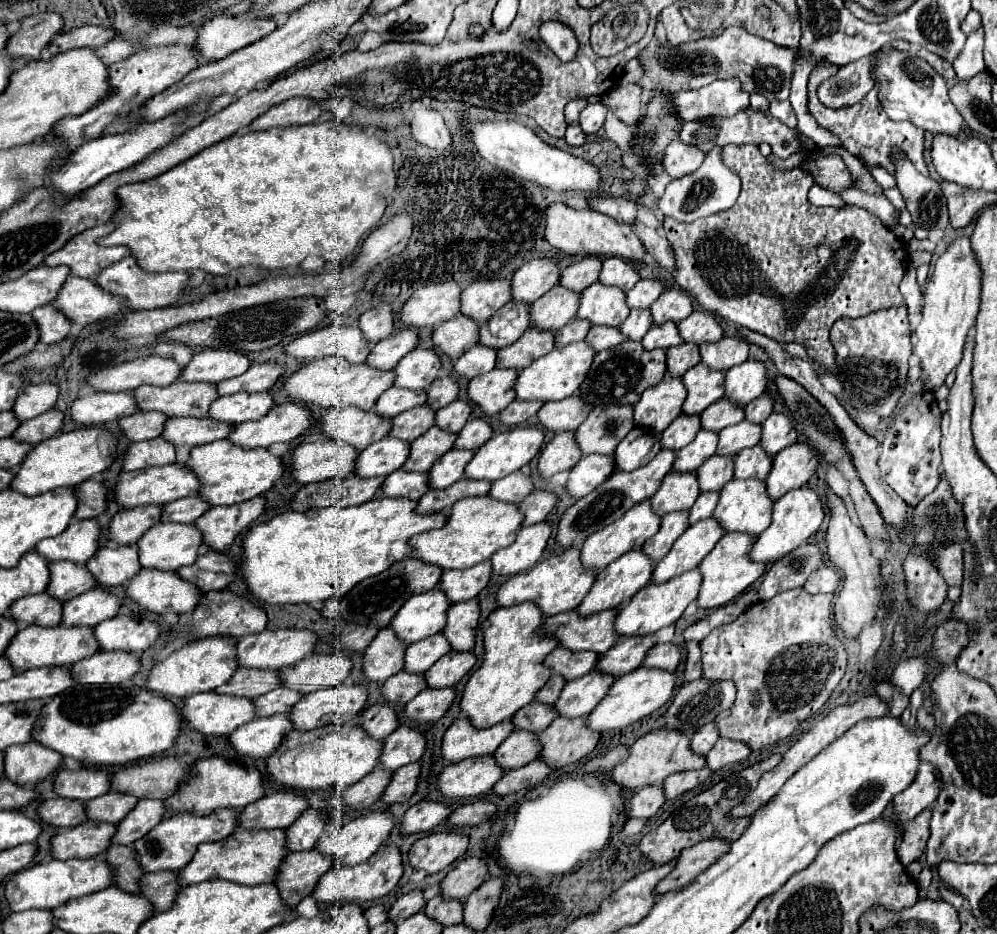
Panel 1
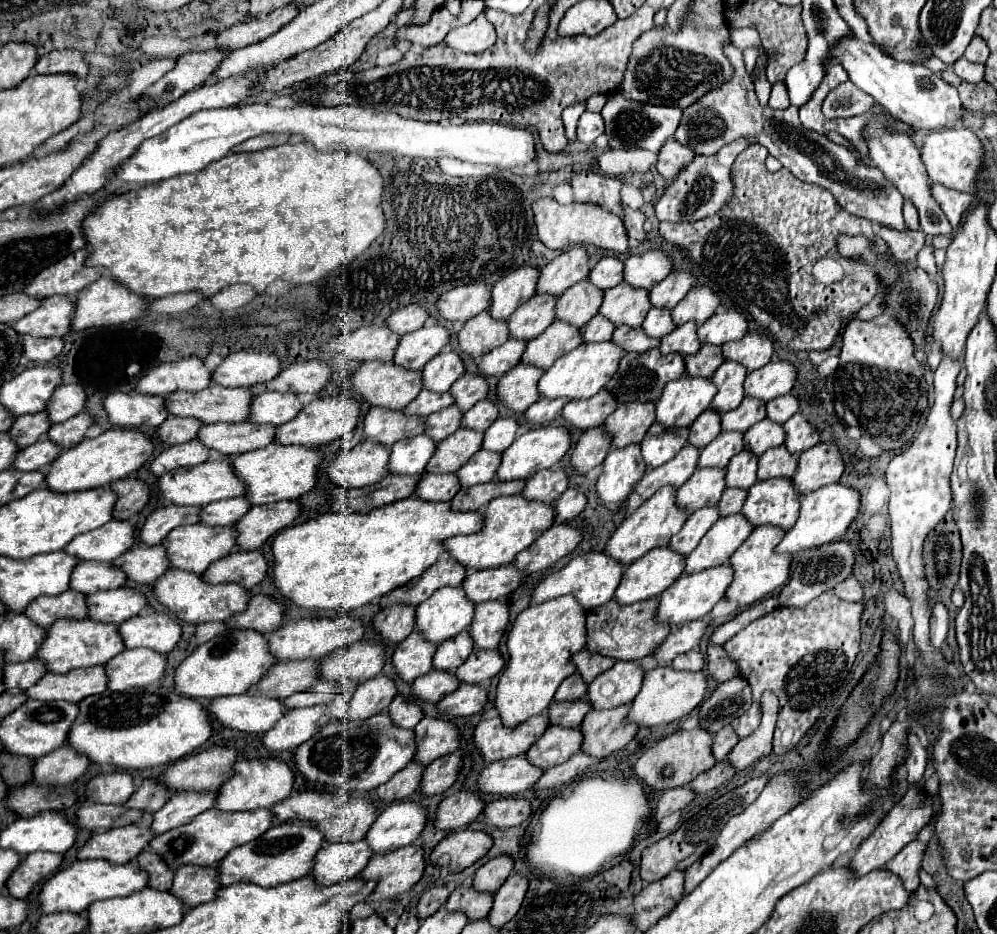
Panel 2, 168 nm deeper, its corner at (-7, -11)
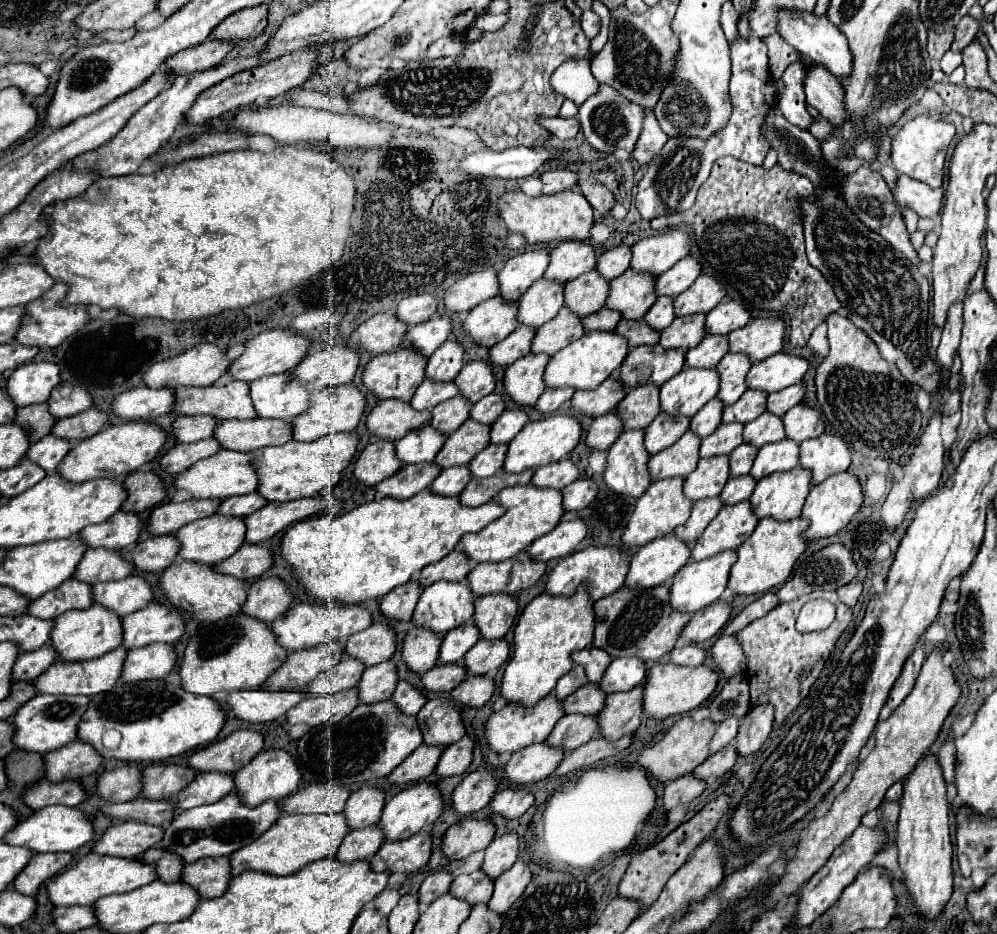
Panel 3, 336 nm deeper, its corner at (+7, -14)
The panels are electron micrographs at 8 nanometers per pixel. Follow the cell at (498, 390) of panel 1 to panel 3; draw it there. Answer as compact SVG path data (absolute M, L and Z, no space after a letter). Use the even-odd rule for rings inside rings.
M526 355L506 367L504 391L518 405L534 405L544 393L542 373L548 363L548 355Z

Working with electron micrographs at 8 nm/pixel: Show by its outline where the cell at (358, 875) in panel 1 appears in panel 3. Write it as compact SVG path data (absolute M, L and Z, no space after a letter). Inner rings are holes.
M420 831L404 841L386 841L370 859L370 869L376 873L414 873L430 859L430 833Z

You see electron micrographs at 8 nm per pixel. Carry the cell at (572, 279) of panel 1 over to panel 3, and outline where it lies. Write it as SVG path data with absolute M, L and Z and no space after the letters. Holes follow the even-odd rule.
M616 247L598 257L596 271L604 279L614 279L628 269L628 261L630 261L630 247Z

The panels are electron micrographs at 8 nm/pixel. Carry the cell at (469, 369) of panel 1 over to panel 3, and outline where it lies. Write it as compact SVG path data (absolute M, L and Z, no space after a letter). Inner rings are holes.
M518 327L516 331L512 331L512 335L490 347L490 365L508 367L516 359L528 355L532 337L534 337L532 327Z

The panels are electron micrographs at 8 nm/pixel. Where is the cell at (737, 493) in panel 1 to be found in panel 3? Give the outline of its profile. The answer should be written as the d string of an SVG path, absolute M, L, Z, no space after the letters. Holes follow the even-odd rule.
M794 467L784 473L772 473L756 481L756 489L750 495L750 507L758 519L772 517L776 521L790 521L800 515L808 491L810 491L810 471Z

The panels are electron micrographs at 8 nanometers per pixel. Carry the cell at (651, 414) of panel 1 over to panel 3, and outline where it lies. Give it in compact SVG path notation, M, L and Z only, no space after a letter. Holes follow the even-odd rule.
M688 369L668 379L660 387L660 409L666 415L694 417L718 393L714 369Z

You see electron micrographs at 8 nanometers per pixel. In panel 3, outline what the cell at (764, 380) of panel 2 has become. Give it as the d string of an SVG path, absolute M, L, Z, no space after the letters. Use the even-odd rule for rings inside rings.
M776 353L760 363L754 363L746 375L748 389L776 393L788 385L802 381L808 361L788 353Z

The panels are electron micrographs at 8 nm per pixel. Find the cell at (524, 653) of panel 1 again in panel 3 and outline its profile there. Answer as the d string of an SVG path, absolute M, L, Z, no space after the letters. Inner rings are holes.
M580 587L570 597L542 593L532 599L516 621L514 651L506 661L504 677L500 683L500 693L508 701L508 705L534 707L542 697L546 697L554 689L556 681L570 671L570 653L590 647L592 633L594 615L586 587Z

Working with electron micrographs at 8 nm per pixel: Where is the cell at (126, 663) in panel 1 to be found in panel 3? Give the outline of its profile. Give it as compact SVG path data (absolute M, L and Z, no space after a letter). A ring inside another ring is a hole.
M152 643L148 647L130 649L126 653L120 681L136 683L144 679L162 679L170 673L170 669L176 663L176 655L172 645L164 643Z

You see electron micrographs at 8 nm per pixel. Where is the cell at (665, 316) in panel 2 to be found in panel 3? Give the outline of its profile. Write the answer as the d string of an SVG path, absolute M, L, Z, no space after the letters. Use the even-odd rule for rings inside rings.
M658 297L656 303L648 309L648 313L642 317L642 321L660 333L674 321L674 317L676 317L674 315L674 299L672 297Z

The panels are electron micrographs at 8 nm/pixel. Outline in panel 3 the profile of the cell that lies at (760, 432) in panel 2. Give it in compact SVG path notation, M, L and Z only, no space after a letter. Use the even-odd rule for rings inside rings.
M762 413L758 419L744 425L744 443L762 447L766 443L776 443L784 439L784 425L782 419L772 413Z

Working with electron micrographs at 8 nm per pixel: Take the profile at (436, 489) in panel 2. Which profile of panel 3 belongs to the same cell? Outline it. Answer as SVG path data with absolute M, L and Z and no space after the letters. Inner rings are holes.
M452 467L452 469L444 469L430 485L432 493L440 493L444 497L456 497L464 487L466 483L470 481L470 471L468 467Z

